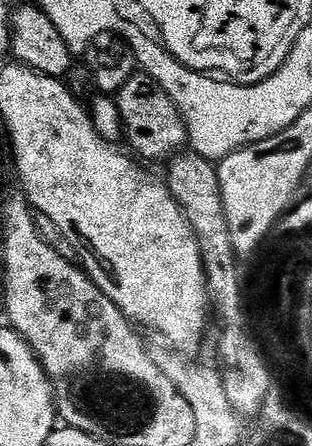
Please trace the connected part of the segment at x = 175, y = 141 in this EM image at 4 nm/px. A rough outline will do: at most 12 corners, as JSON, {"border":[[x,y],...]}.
{"border":[[150,74],[115,96],[124,141],[164,163],[186,149],[185,118]]}

